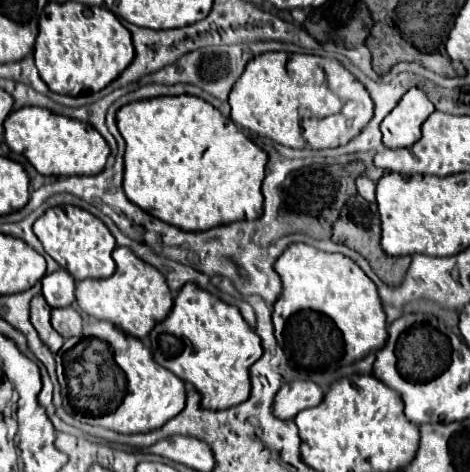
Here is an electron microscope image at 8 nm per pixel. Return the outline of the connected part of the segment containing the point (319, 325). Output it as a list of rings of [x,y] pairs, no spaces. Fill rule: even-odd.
[[[290,244],[280,258],[274,264],[274,270],[278,272],[282,280],[282,294],[274,304],[272,310],[272,322],[274,322],[274,334],[278,344],[288,356],[288,362],[294,370],[300,374],[314,374],[324,370],[334,370],[340,366],[348,366],[360,358],[364,358],[368,352],[376,352],[384,346],[386,340],[386,316],[376,292],[374,282],[344,254],[328,254],[308,244]]]

